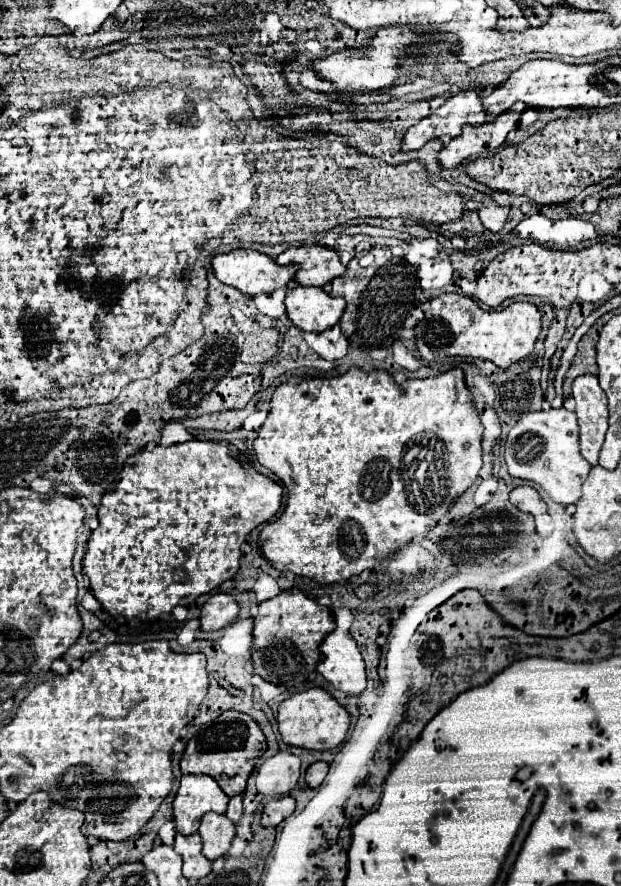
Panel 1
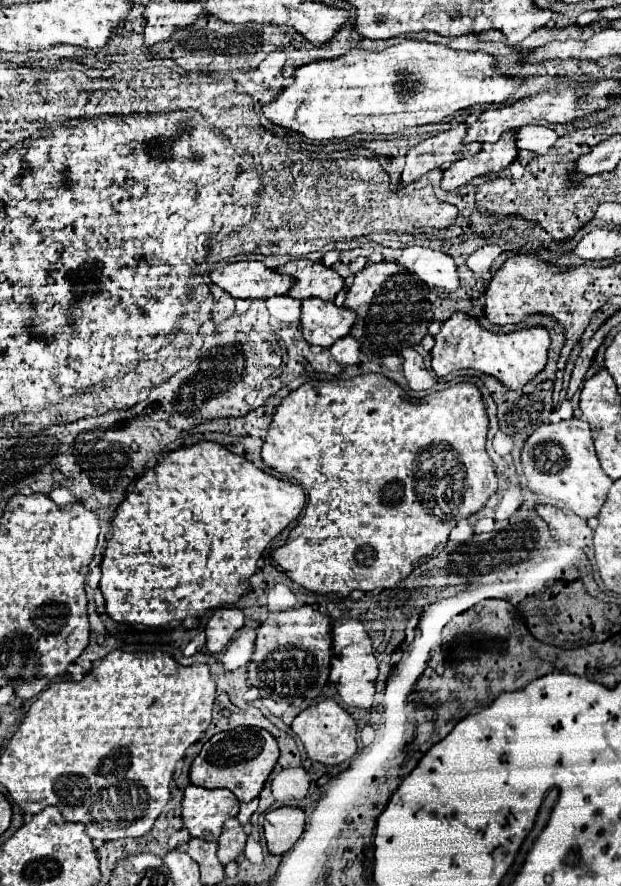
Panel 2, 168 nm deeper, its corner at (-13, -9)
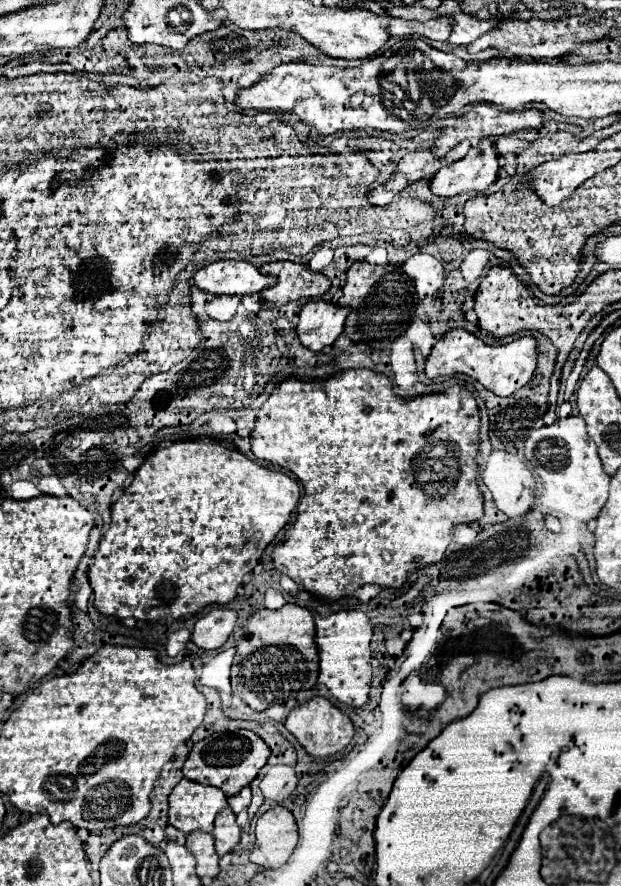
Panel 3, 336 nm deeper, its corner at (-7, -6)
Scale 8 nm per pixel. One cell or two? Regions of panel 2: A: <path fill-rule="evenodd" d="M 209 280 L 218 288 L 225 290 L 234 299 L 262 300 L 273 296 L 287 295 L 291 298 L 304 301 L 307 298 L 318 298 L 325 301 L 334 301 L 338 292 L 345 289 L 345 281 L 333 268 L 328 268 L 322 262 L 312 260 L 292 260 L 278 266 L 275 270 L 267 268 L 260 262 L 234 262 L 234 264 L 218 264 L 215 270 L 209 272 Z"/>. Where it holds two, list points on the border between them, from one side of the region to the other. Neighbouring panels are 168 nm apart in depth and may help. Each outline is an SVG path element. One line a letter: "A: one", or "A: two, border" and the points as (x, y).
A: two, border (275, 270), (282, 274), (289, 274), (293, 278), (294, 281), (287, 294)

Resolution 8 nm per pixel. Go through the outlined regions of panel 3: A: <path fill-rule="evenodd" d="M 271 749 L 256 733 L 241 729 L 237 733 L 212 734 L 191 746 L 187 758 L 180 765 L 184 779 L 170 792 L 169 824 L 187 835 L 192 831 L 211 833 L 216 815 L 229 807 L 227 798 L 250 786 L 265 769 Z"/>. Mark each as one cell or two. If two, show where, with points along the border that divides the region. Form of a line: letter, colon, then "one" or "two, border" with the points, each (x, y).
A: two, border (184, 778), (220, 787), (227, 797)

